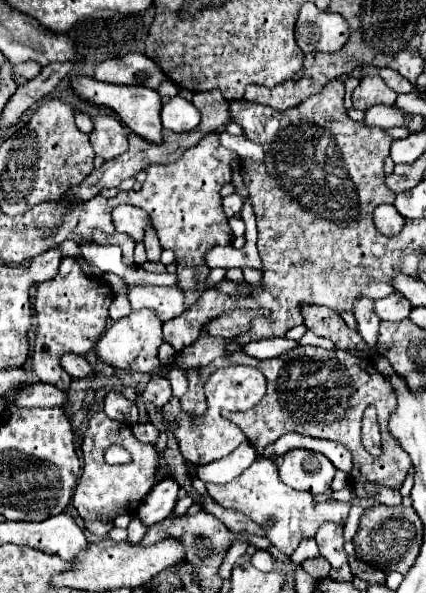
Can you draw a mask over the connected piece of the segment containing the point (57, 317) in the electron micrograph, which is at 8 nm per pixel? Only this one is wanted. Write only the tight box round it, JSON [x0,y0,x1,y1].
[33,257,113,391]

